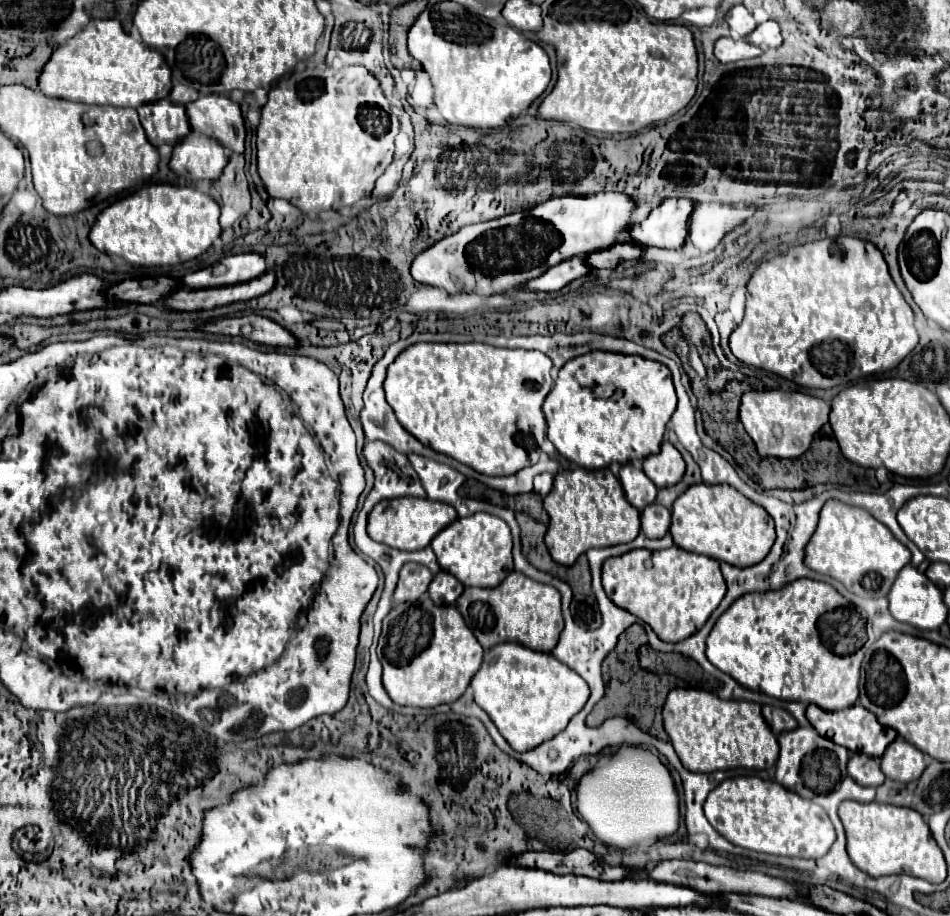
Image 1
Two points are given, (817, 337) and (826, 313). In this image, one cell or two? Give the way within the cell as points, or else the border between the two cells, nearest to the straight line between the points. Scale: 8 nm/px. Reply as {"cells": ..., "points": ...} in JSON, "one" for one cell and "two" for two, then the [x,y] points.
{"cells":"one","points":[[831,322]]}

